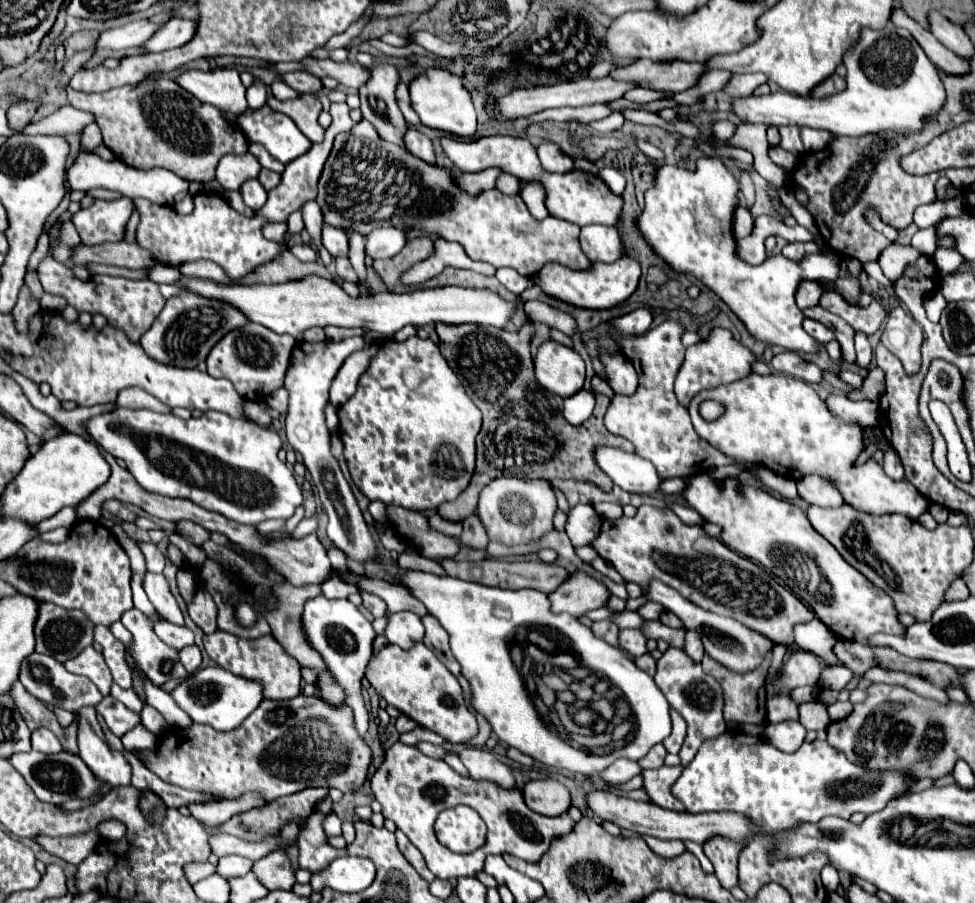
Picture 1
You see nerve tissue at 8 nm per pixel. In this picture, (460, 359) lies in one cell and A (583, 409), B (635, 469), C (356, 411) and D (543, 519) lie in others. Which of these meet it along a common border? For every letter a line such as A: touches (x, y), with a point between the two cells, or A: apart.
A: touches (572, 424)
B: touches (599, 467)
C: touches (462, 385)
D: touches (508, 475)

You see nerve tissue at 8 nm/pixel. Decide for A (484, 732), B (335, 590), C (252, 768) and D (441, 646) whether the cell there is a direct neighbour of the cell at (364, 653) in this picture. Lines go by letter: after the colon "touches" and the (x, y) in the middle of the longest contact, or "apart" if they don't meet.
A: apart
B: touches (334, 599)
C: touches (353, 721)
D: apart

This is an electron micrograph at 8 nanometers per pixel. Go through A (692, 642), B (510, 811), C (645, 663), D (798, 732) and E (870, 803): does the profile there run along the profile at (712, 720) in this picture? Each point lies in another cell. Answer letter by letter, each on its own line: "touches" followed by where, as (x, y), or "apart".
A: touches (690, 657)
B: apart
C: touches (656, 669)
D: apart
E: touches (700, 744)

